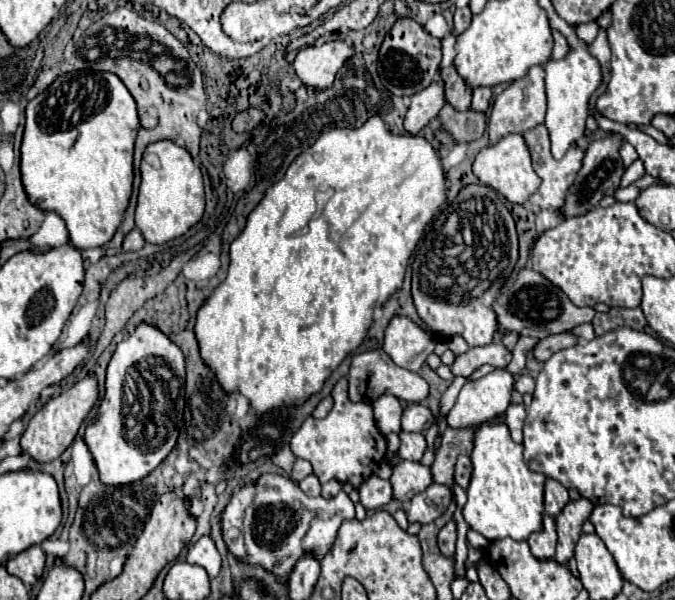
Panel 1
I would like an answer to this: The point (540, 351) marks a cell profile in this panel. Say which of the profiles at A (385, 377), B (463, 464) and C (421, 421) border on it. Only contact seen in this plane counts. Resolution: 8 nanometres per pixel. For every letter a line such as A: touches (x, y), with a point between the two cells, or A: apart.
A: apart
B: apart
C: apart

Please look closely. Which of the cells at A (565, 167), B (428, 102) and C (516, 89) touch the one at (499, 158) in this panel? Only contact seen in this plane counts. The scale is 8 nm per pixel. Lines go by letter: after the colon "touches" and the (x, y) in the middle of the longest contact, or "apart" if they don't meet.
A: touches (532, 167)
B: apart
C: touches (504, 136)

